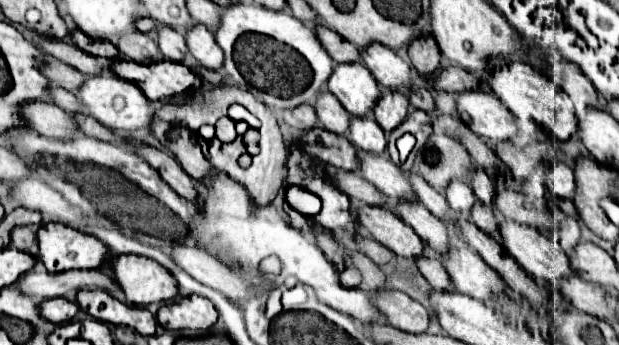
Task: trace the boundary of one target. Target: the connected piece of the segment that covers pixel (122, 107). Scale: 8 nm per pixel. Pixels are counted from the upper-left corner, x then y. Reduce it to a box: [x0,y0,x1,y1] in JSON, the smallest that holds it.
[76,74,154,132]

